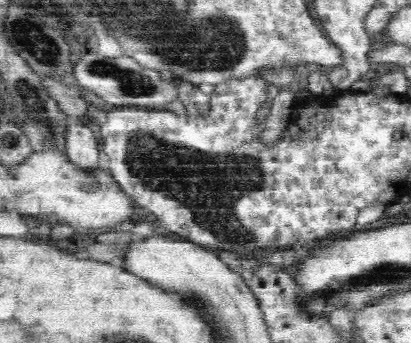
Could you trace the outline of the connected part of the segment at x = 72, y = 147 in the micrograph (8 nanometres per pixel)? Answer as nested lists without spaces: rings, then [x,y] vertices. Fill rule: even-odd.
[[[82,124],[68,126],[66,155],[74,166],[82,170],[94,170],[98,166],[100,150],[90,128]]]

